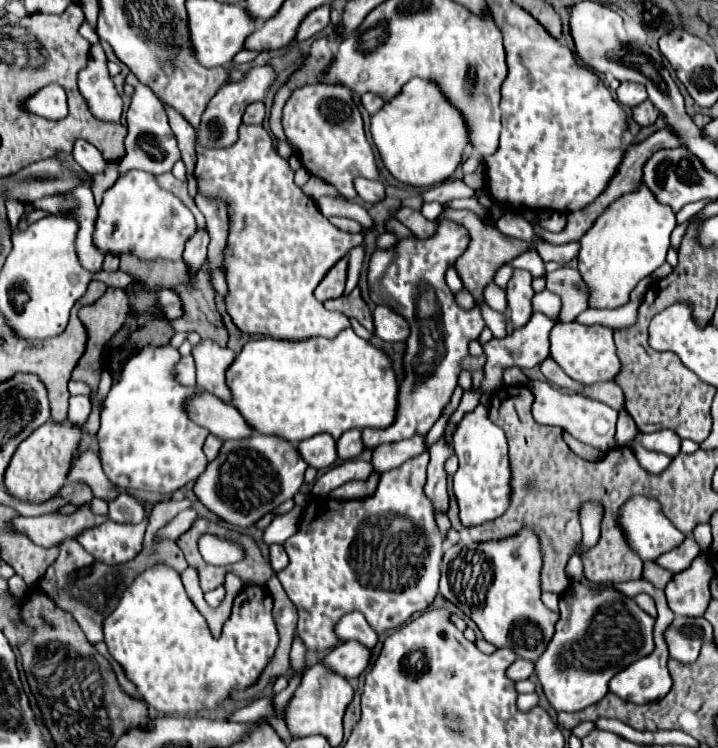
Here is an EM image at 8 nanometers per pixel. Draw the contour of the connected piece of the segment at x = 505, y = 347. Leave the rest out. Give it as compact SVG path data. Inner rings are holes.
M533 313L531 323L527 323L527 327L515 329L511 335L507 335L507 337L503 337L503 339L491 339L489 343L483 345L483 353L487 355L487 363L483 365L483 387L479 387L479 391L475 391L475 395L471 395L471 387L465 391L465 395L463 395L459 406L447 421L443 433L443 437L446 441L450 440L454 428L459 421L461 421L463 415L479 405L479 399L481 399L483 395L489 395L489 393L497 391L497 389L503 385L503 371L505 371L507 367L527 369L527 367L539 365L541 361L545 361L545 359L549 357L549 331L553 329L553 325L555 325L555 323L553 323L551 319L547 319L545 315Z

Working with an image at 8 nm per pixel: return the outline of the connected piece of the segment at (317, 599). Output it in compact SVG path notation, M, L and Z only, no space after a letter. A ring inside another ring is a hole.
M421 453L413 459L409 459L407 463L403 463L401 467L397 469L391 469L387 473L381 475L381 485L377 487L377 493L373 493L371 497L365 497L365 499L341 499L341 503L333 497L313 497L309 499L309 503L305 505L305 511L303 511L303 517L301 517L301 523L299 523L299 529L293 537L289 537L283 547L289 555L289 565L277 573L287 597L293 601L293 605L297 607L299 611L299 623L297 623L297 635L303 639L305 647L311 649L311 651L327 651L327 649L333 649L337 645L337 637L333 633L333 625L341 619L341 615L345 613L351 613L351 611L359 611L365 615L365 619L371 623L371 627L375 629L375 633L385 633L385 631L391 631L391 629L397 629L401 627L413 613L421 613L425 611L433 597L437 595L437 583L439 583L439 563L443 559L443 537L437 529L437 523L435 523L435 517L433 517L433 507L431 503L427 501L425 493L423 493L423 485L425 485L425 469L427 469L427 461L429 461L429 453Z

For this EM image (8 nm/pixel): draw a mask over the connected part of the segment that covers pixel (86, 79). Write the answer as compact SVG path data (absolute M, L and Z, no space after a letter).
M101 43L91 47L87 67L83 67L83 70L79 72L77 83L79 83L81 95L87 99L89 107L95 115L121 117L123 101L109 77L107 57L103 53Z

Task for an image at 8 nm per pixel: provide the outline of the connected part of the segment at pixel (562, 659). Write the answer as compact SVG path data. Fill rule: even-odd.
M573 583L559 599L561 619L555 627L555 635L545 649L545 653L535 661L535 675L543 687L543 693L549 701L549 705L561 713L573 713L583 711L585 707L597 703L607 695L607 683L609 679L635 663L637 659L649 655L653 651L653 625L655 619L649 617L645 611L641 611L633 599L623 597L615 589L603 585L601 591L591 591L579 583Z

